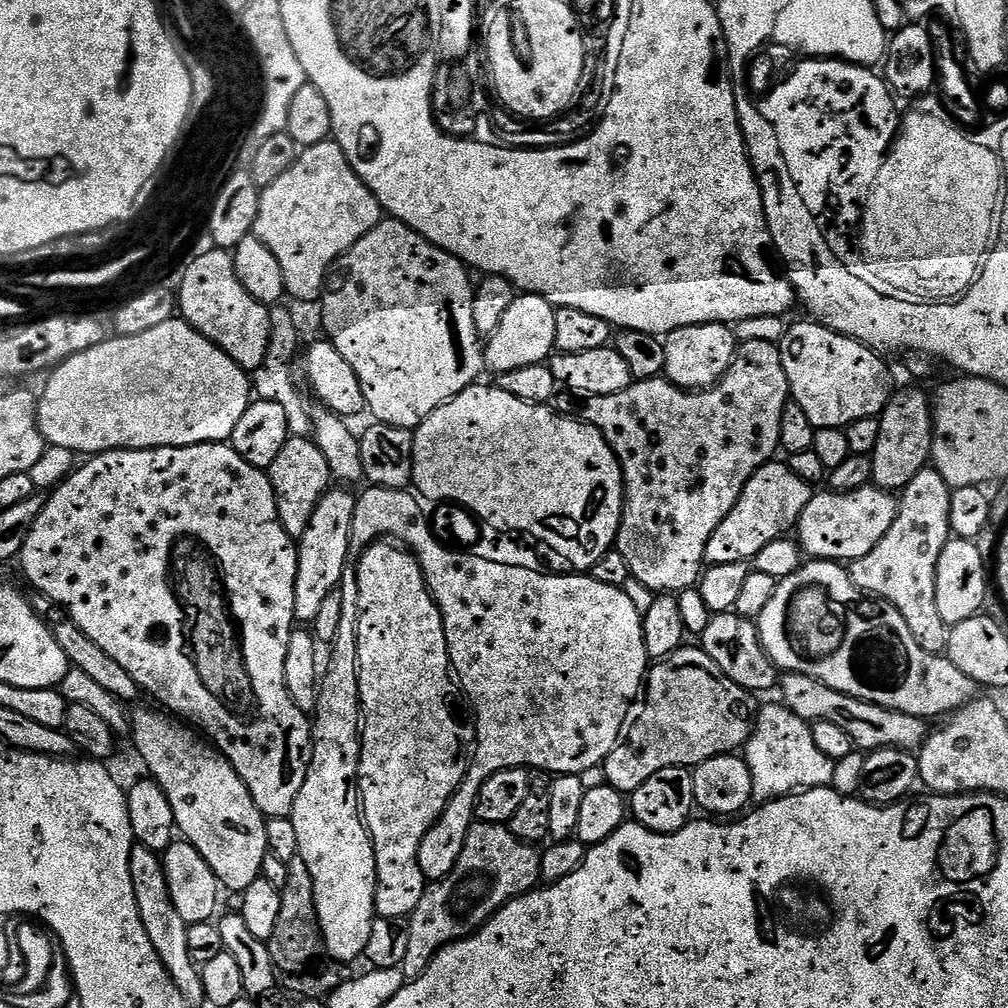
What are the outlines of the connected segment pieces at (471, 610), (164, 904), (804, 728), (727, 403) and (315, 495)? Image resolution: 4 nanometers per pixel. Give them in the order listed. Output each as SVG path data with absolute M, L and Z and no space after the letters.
M412 484L410 490L402 488L377 488L375 486L365 487L365 492L356 496L356 509L353 514L352 533L350 534L349 550L353 557L363 556L364 551L381 538L391 538L399 542L403 547L409 549L413 556L420 561L420 568L424 571L424 577L428 583L428 589L440 607L440 613L444 619L446 630L446 642L448 653L452 659L452 670L455 679L458 681L467 703L476 711L474 716L474 755L468 765L466 778L458 786L458 790L450 798L446 810L436 820L434 829L434 840L436 836L436 880L446 878L450 870L458 862L462 854L462 846L468 837L476 820L476 803L478 802L478 790L498 770L507 768L526 768L539 770L549 774L561 776L579 776L580 773L589 770L590 767L603 765L604 759L609 756L617 744L620 743L626 732L626 725L629 723L628 711L632 703L639 701L642 696L642 689L646 684L646 677L650 667L646 642L644 641L644 621L642 613L630 602L623 588L606 586L604 582L598 582L590 574L576 574L580 576L554 576L548 573L548 548L544 537L536 536L534 532L527 529L499 528L499 525L492 524L487 517L481 516L475 508L472 508L467 501L457 500L455 497L434 497L422 494L417 484Z
M136 844L130 854L130 878L134 882L138 918L142 918L142 926L146 926L146 934L150 934L150 942L154 950L158 950L158 958L162 958L174 986L182 990L189 1006L203 1005L205 998L200 968L194 962L194 958L190 958L189 946L186 943L189 924L182 918L182 914L178 914L178 910L174 910L174 898L170 898L170 886L166 882L161 853Z
M783 703L768 704L754 716L752 737L743 749L752 775L752 799L756 802L778 800L801 790L829 787L834 778L834 762L818 750L812 724L798 718Z
M743 341L736 349L736 356L732 365L726 370L726 374L717 384L703 390L685 390L672 384L666 378L655 380L637 380L626 390L609 396L589 396L583 401L584 413L582 419L585 424L592 424L606 438L610 450L620 463L620 469L624 475L624 516L620 520L620 529L616 535L615 551L626 558L626 566L630 566L632 579L642 582L654 594L679 594L688 588L696 588L700 583L700 577L706 567L704 555L706 546L718 530L718 526L734 510L746 482L764 465L773 459L772 456L780 448L780 427L782 426L782 414L784 407L790 402L788 379L786 370L782 366L782 354L777 345L770 342Z
M292 436L286 442L286 446L282 446L278 458L274 458L274 462L266 469L266 475L276 495L278 518L286 534L293 538L301 538L310 526L319 500L333 483L326 457L323 456L322 450L318 450L315 440L307 436Z

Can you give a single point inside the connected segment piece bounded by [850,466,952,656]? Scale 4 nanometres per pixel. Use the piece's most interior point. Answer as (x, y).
(902, 570)

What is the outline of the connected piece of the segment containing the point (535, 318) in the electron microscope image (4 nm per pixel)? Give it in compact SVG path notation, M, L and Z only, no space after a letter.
M520 294L510 310L506 310L498 330L487 337L484 344L484 366L490 373L499 374L510 370L522 370L522 366L534 366L545 363L553 355L556 343L554 342L554 318L557 307L551 304L544 296Z

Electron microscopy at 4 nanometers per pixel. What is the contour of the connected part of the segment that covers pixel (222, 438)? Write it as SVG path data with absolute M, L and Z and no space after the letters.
M173 318L162 322L159 326L154 326L151 330L146 330L143 334L133 336L116 336L102 341L98 346L94 346L85 352L74 354L65 360L63 364L56 365L54 371L47 377L48 385L38 396L38 422L44 435L45 441L51 446L62 446L66 450L77 454L99 454L102 452L115 452L122 448L185 448L188 445L221 443L231 439L235 426L245 414L252 401L252 387L249 373L244 368L238 366L229 355L210 342L200 332L194 330L182 318Z

